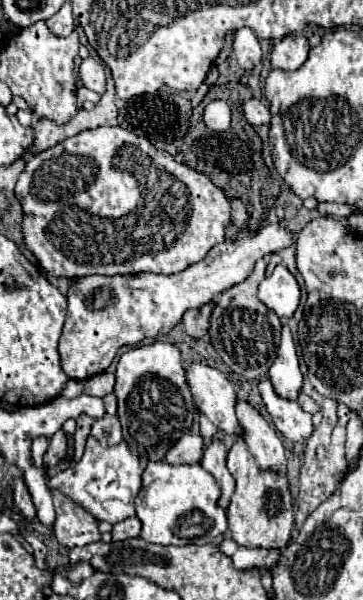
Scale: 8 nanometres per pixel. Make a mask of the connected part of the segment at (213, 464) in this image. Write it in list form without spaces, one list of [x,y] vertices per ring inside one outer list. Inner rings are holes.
[[[213,439],[211,445],[205,447],[205,455],[203,455],[203,461],[201,461],[203,469],[209,471],[215,477],[217,485],[221,487],[221,497],[219,497],[217,505],[223,507],[223,509],[227,509],[229,499],[235,491],[235,481],[233,481],[227,465],[225,465],[225,455],[227,455],[227,451],[225,451],[223,443],[219,439]]]

